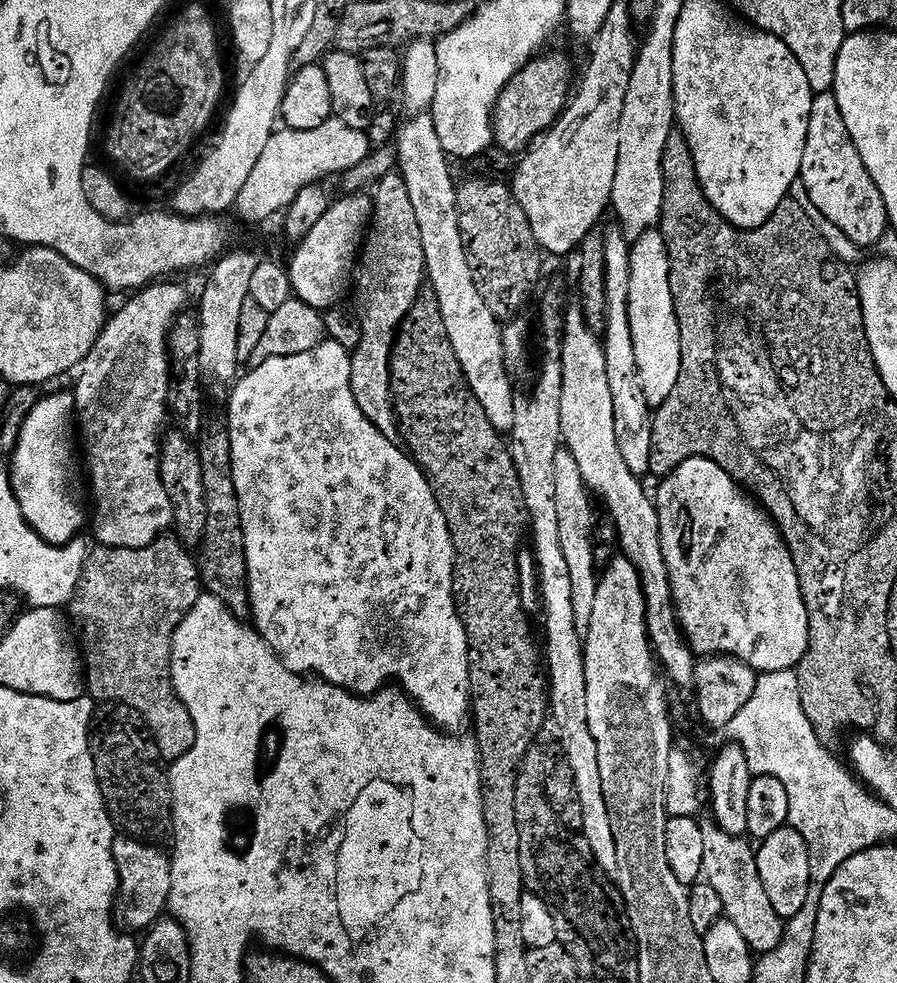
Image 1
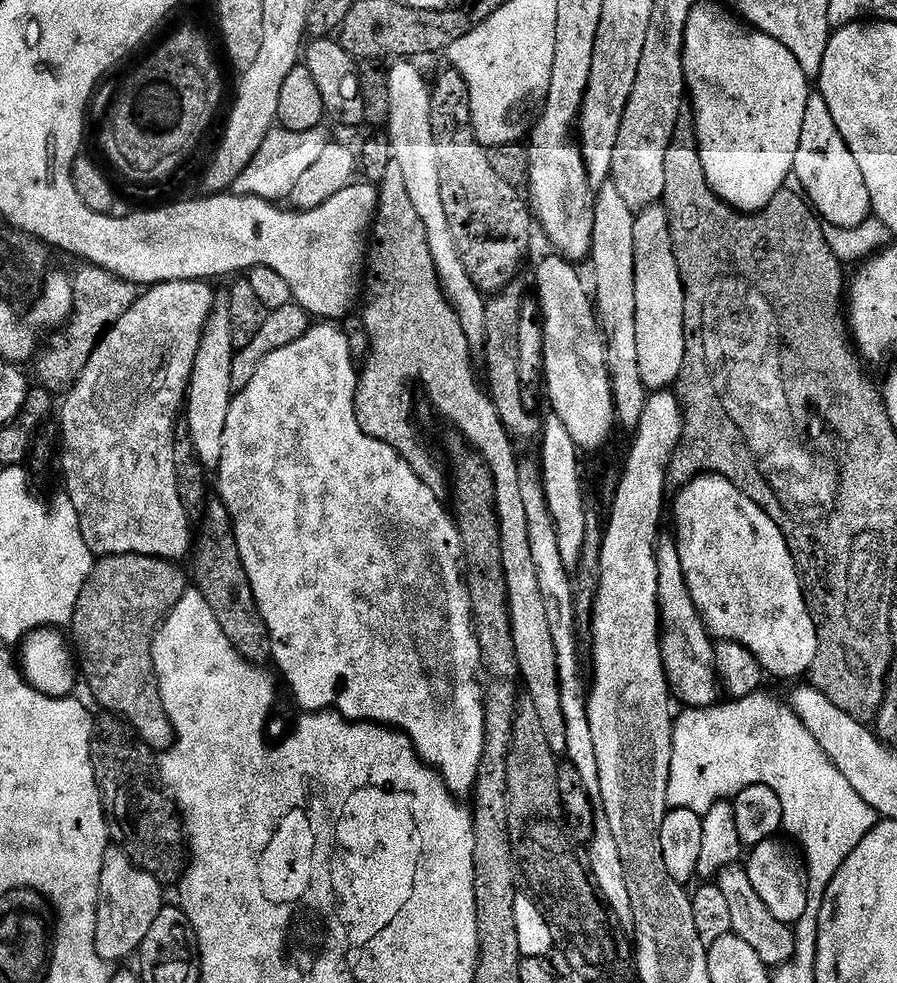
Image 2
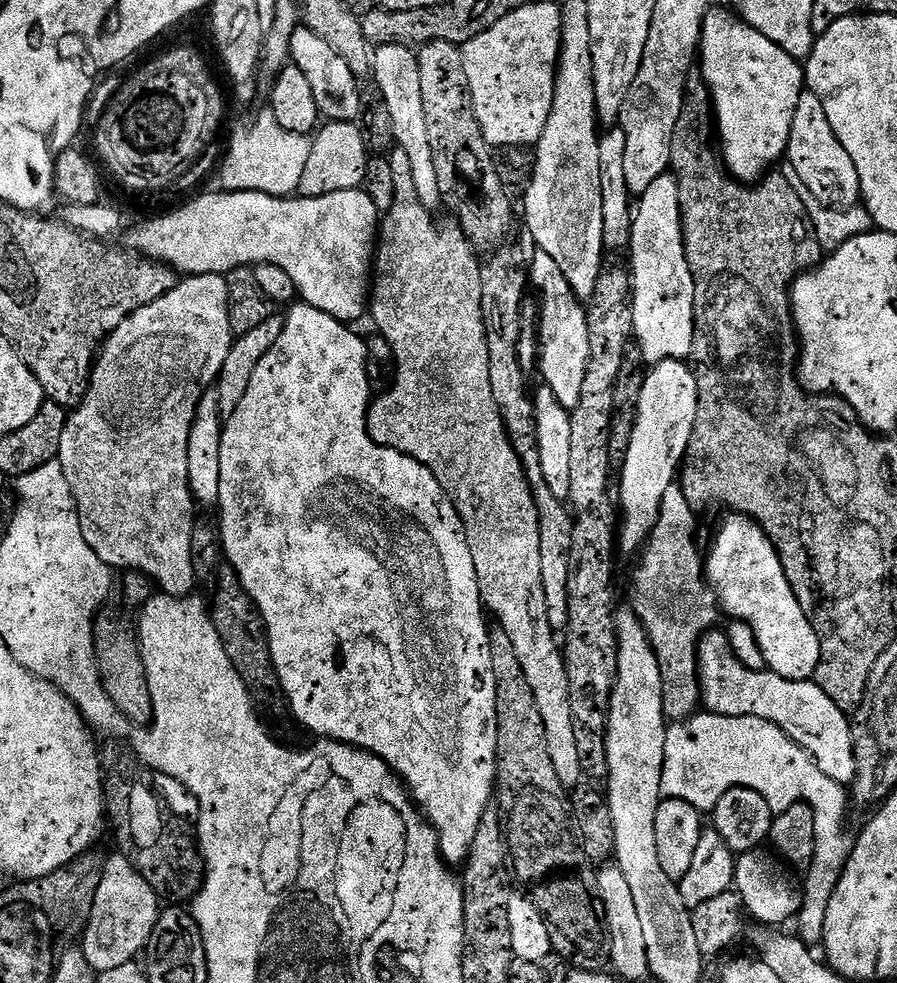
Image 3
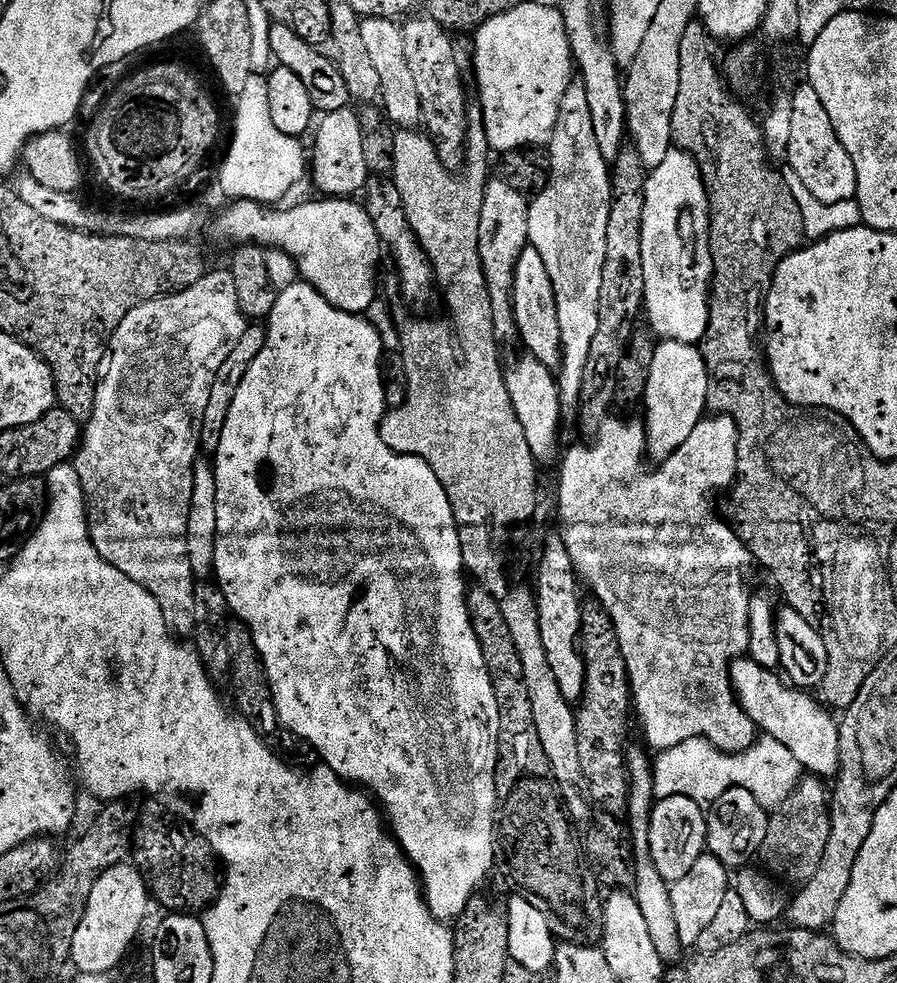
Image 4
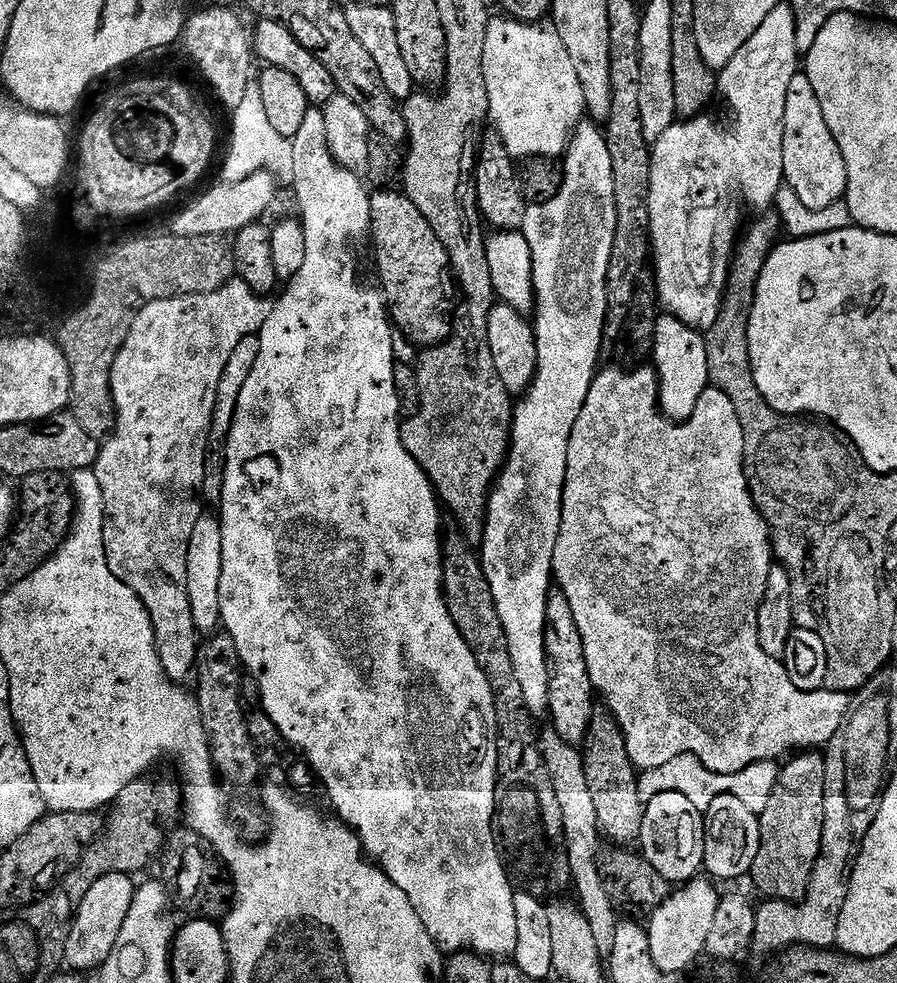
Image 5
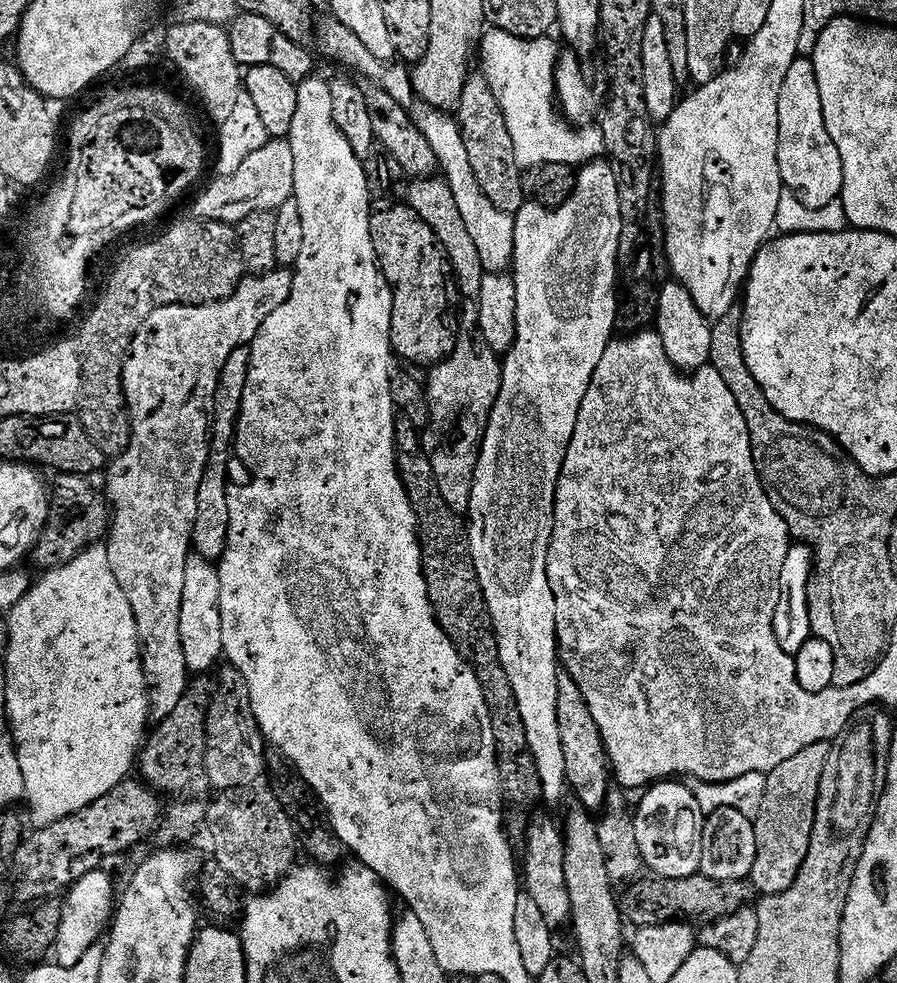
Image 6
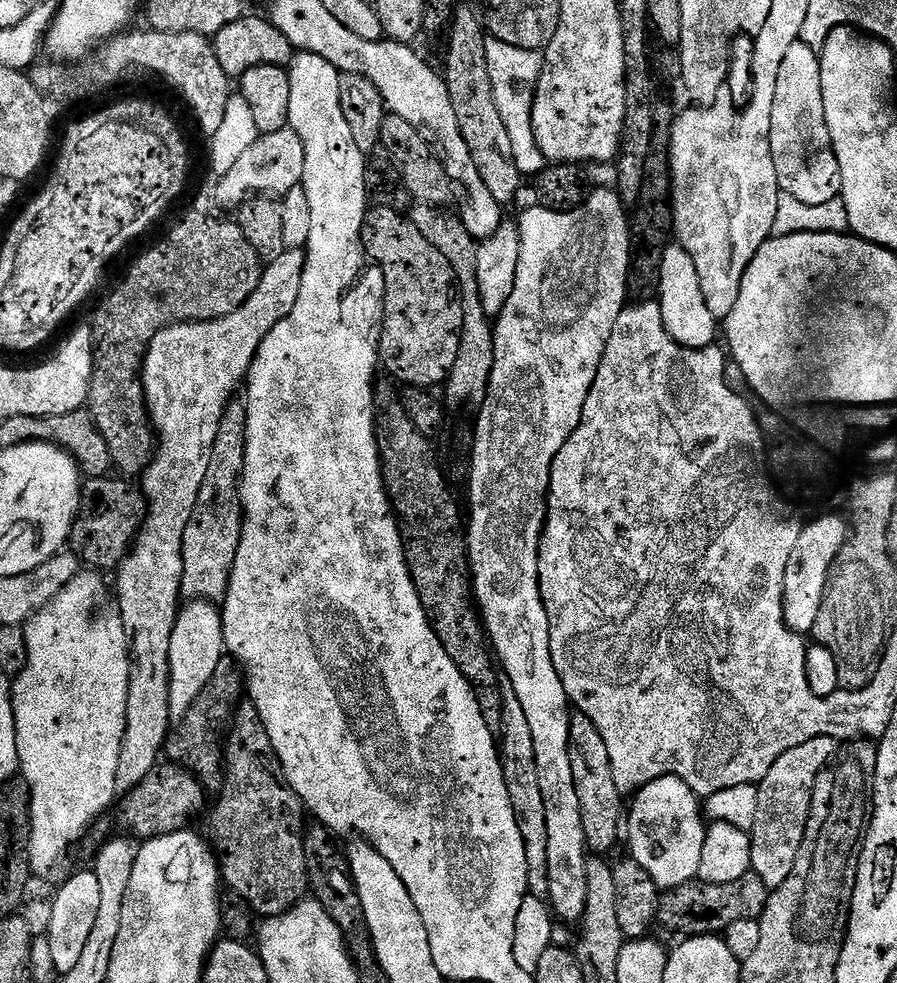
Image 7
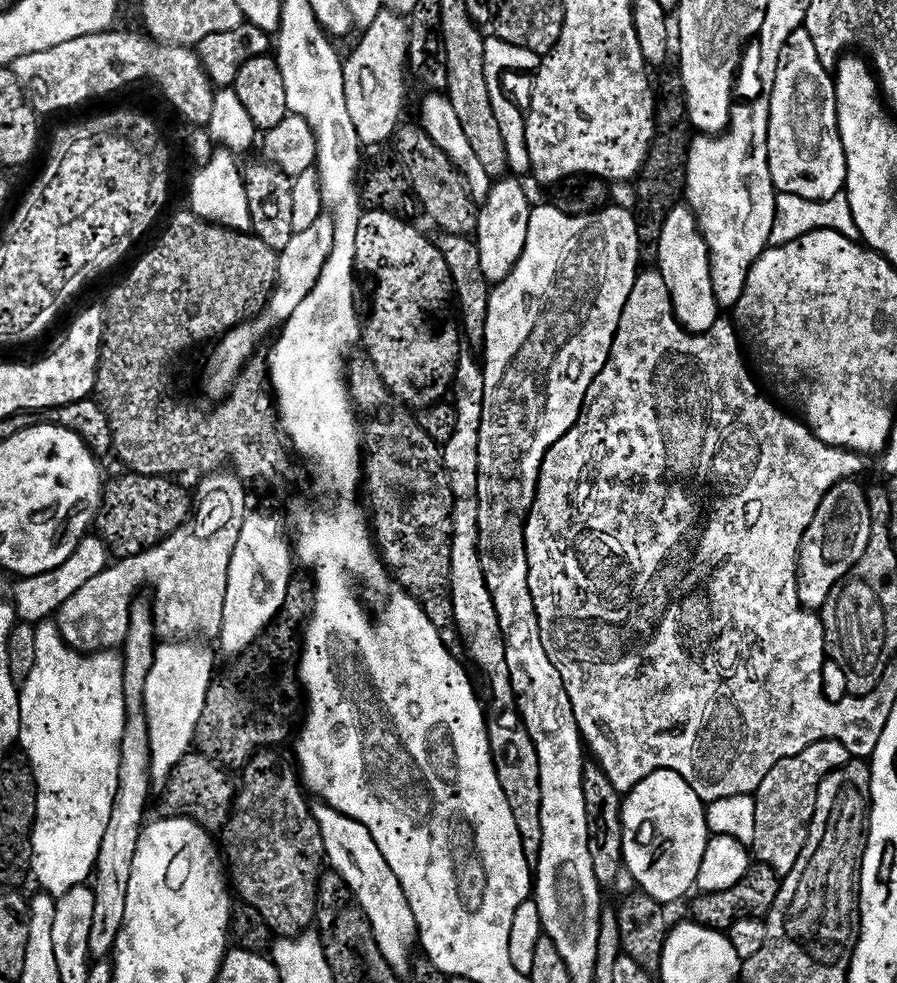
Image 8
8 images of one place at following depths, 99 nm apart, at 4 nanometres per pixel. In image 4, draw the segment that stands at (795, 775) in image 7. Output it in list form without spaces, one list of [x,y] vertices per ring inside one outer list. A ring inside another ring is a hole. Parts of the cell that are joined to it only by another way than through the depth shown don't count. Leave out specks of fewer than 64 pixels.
[[[820,778],[801,779],[795,790],[786,798],[786,802],[782,802],[769,815],[766,838],[760,847],[758,860],[773,872],[769,873],[777,881],[783,882],[785,885],[802,886],[806,882],[810,882],[810,878],[814,878],[814,874],[818,874],[818,866],[822,866],[822,854],[826,854],[826,842],[830,842],[830,818],[832,817],[830,792],[827,787],[824,789],[824,784],[825,781]]]

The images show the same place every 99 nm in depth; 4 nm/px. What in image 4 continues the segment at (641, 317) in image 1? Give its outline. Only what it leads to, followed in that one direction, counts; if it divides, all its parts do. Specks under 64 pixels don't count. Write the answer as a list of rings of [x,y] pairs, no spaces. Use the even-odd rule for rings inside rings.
[[[673,150],[666,154],[666,158],[662,161],[662,166],[651,169],[647,173],[644,182],[644,193],[646,194],[646,210],[642,210],[642,270],[644,271],[644,306],[643,311],[648,312],[647,327],[650,329],[653,337],[660,340],[673,340],[674,342],[686,342],[687,344],[699,345],[703,341],[706,330],[708,329],[708,297],[712,286],[712,261],[708,258],[700,260],[700,256],[696,253],[696,228],[692,225],[692,208],[688,204],[703,205],[706,200],[704,190],[704,179],[700,173],[700,167],[694,157],[689,152],[681,152]]]

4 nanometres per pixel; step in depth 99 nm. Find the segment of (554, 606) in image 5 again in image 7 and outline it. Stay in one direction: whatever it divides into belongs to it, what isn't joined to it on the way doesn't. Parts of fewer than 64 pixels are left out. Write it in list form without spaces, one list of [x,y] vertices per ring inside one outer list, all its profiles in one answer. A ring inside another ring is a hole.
[[[573,715],[570,722],[570,771],[574,773],[574,790],[578,790],[578,810],[582,810],[582,830],[584,843],[589,853],[608,854],[622,836],[622,812],[620,800],[622,793],[614,782],[614,770],[610,770],[610,754],[598,726],[590,718]]]

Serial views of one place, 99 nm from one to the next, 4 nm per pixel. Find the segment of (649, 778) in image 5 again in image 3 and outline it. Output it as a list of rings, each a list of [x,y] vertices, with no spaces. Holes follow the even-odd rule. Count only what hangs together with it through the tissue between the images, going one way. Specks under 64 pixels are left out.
[[[707,710],[701,711],[699,714],[689,717],[683,722],[676,722],[669,727],[666,734],[666,758],[662,766],[662,786],[664,787],[663,795],[670,800],[681,800],[690,806],[694,806],[701,814],[708,814],[715,809],[717,802],[722,798],[722,794],[726,794],[732,788],[749,788],[758,794],[762,794],[762,798],[766,798],[766,802],[770,806],[773,814],[779,814],[790,810],[795,804],[808,804],[810,810],[814,810],[814,834],[816,835],[816,853],[812,859],[810,867],[807,869],[808,877],[802,880],[802,891],[804,894],[804,904],[800,908],[800,915],[794,921],[795,931],[801,940],[809,946],[819,945],[824,938],[826,930],[826,906],[830,906],[830,898],[834,894],[834,890],[840,881],[840,874],[843,872],[848,856],[852,853],[854,843],[853,837],[848,837],[848,832],[844,829],[844,815],[848,812],[848,804],[850,805],[850,792],[845,785],[834,782],[834,778],[826,778],[826,774],[822,774],[822,770],[818,770],[818,766],[812,761],[812,756],[802,746],[794,743],[788,735],[778,726],[774,726],[774,722],[766,722],[766,718],[754,718],[753,716],[715,716]]]

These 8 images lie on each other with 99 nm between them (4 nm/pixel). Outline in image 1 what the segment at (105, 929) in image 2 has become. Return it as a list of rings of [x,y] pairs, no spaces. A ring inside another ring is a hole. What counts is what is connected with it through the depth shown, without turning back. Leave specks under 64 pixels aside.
[[[118,838],[112,844],[112,849],[114,866],[120,879],[120,890],[114,905],[115,915],[121,925],[125,924],[125,929],[147,930],[165,915],[168,906],[172,889],[172,861],[169,853],[163,852],[155,843],[131,838]]]

